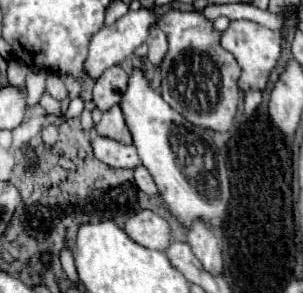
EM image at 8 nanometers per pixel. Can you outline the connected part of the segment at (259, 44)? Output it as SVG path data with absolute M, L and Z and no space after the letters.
M248 20L230 22L230 26L224 30L222 48L232 52L236 56L240 68L242 68L240 88L242 90L250 90L250 88L264 90L268 76L270 76L270 70L276 66L276 60L280 56L280 32L268 30L256 22L248 22Z

